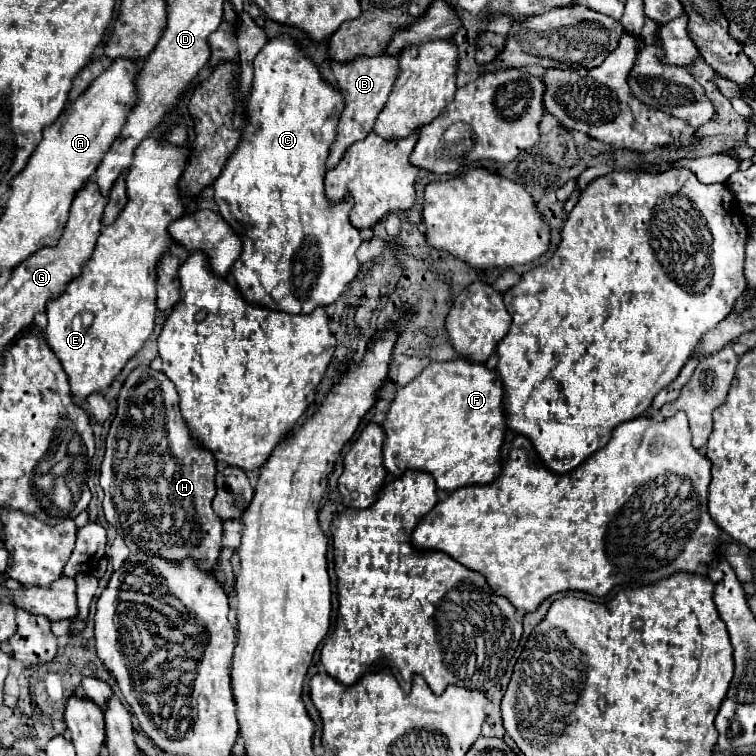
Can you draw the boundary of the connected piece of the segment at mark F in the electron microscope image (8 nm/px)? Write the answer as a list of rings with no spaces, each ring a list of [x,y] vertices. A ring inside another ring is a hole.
[[[453,359],[453,361],[443,361],[443,363],[429,363],[411,383],[407,383],[405,387],[401,387],[387,411],[385,421],[381,423],[383,433],[385,433],[385,441],[383,441],[383,465],[387,469],[387,473],[391,473],[393,477],[401,477],[407,469],[411,471],[423,471],[433,475],[437,489],[441,491],[455,491],[467,485],[487,485],[495,479],[495,475],[499,475],[499,451],[503,445],[503,437],[505,437],[505,413],[503,413],[503,383],[499,379],[499,375],[495,371],[489,371],[485,365],[483,367],[471,367],[471,363],[463,363],[463,359]]]

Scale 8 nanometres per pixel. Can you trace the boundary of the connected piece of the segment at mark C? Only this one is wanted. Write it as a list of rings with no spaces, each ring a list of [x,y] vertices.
[[[287,35],[271,39],[255,57],[253,67],[255,77],[243,113],[245,127],[241,131],[241,141],[213,183],[213,197],[219,207],[217,213],[237,231],[243,243],[241,255],[231,265],[229,273],[247,303],[291,315],[309,315],[317,307],[335,303],[361,267],[355,255],[361,245],[359,229],[351,227],[347,219],[351,199],[331,205],[323,195],[325,159],[335,139],[343,97],[323,81],[313,61]]]

